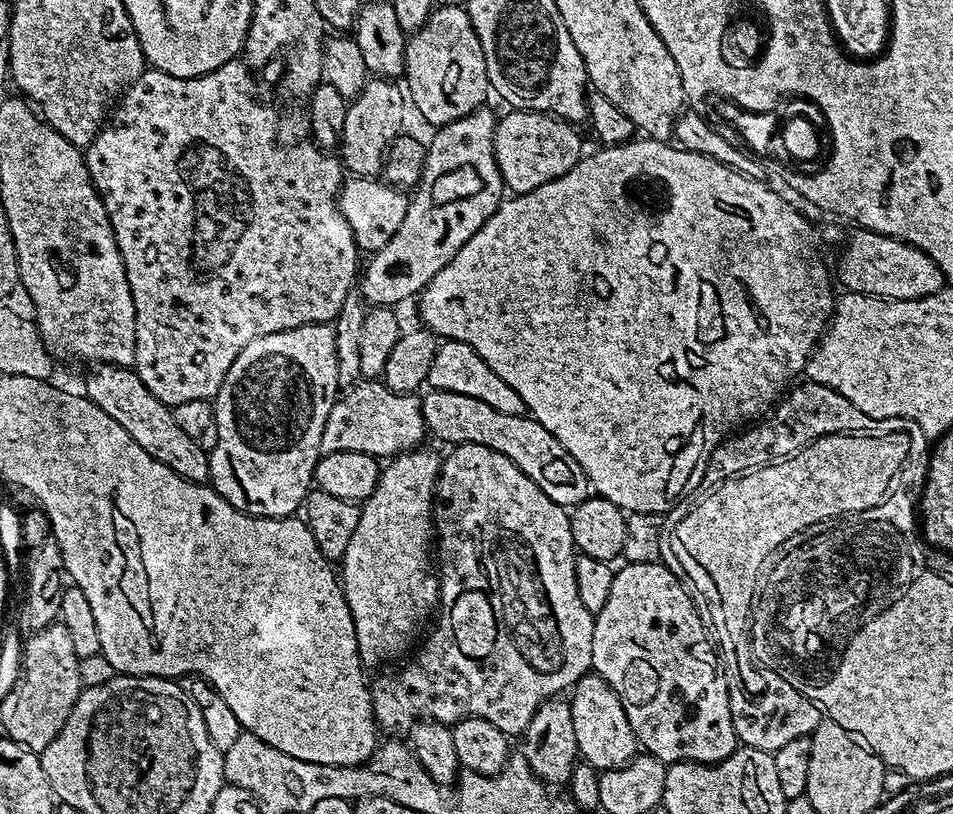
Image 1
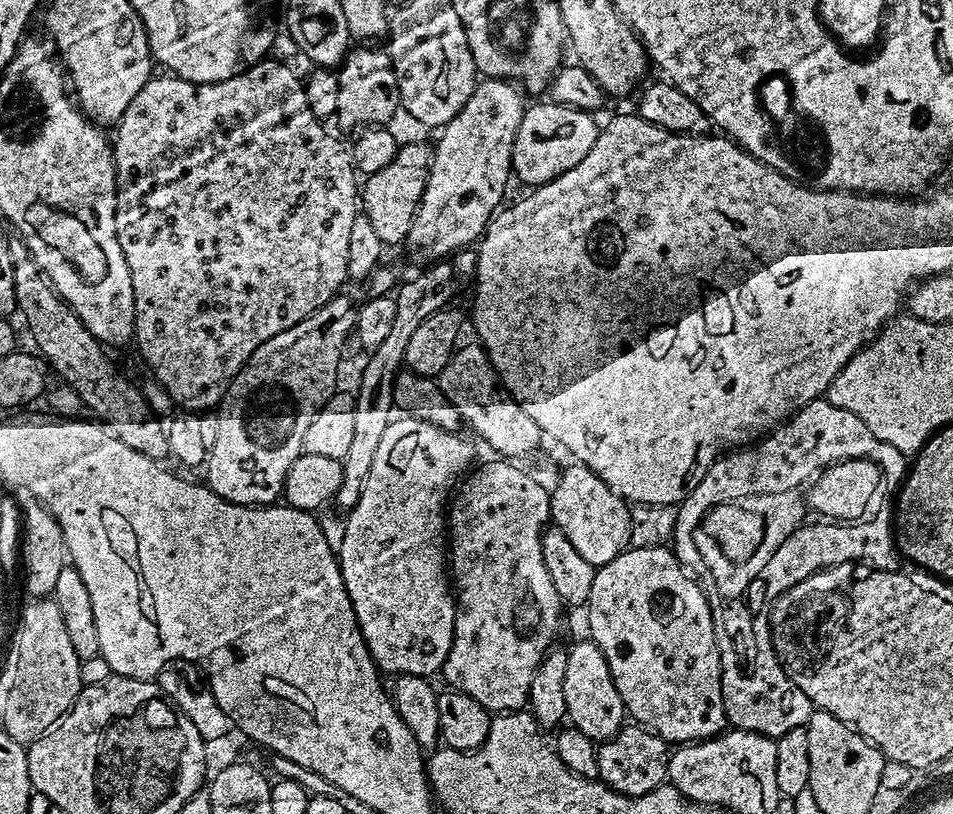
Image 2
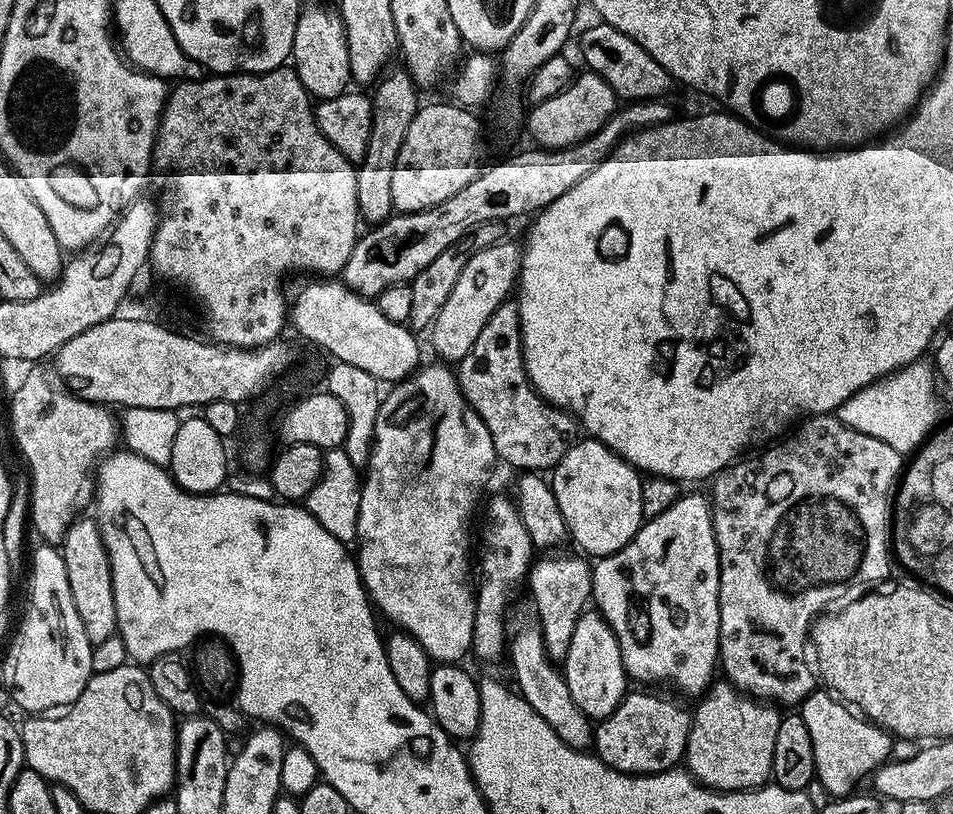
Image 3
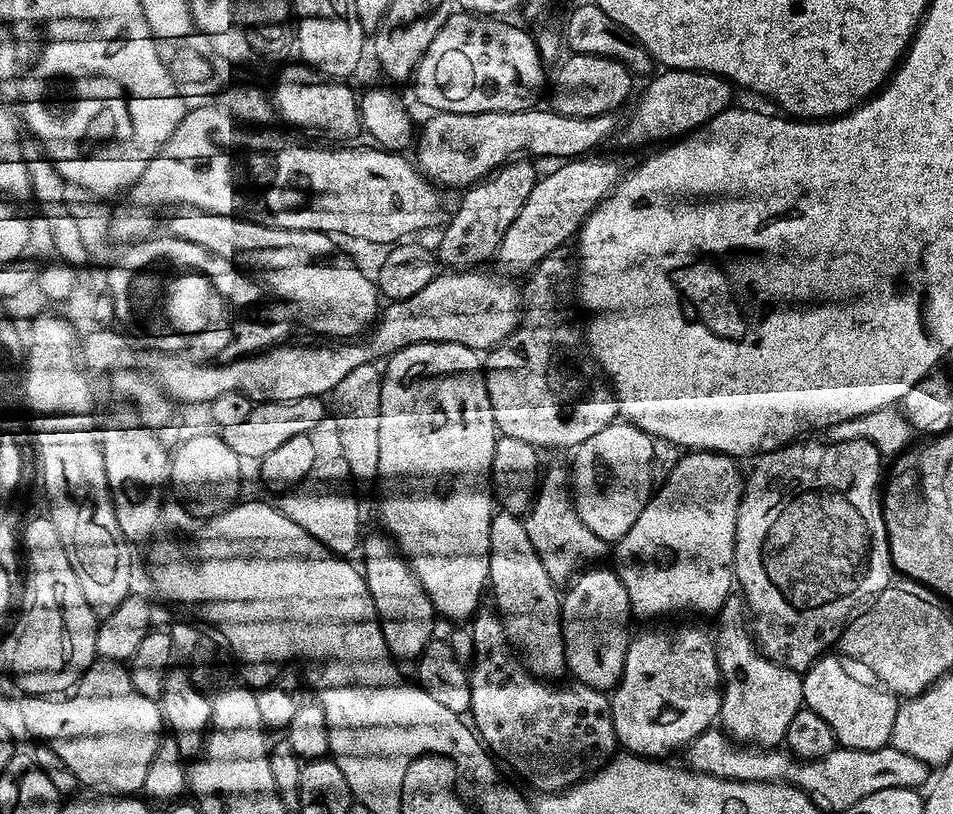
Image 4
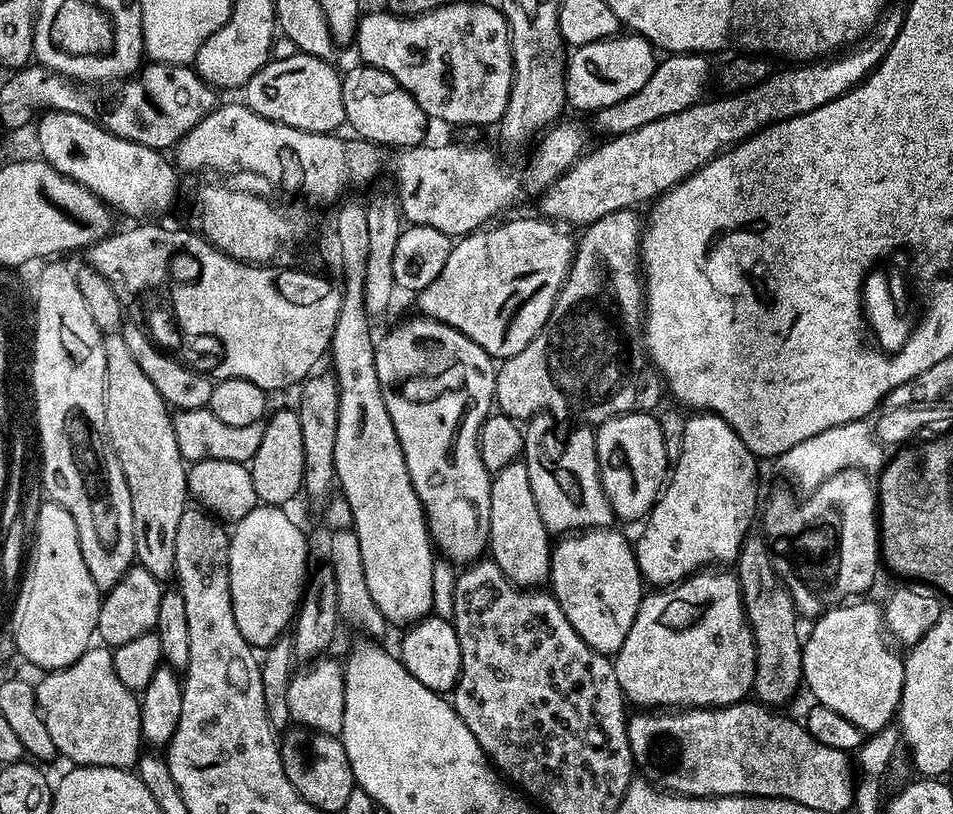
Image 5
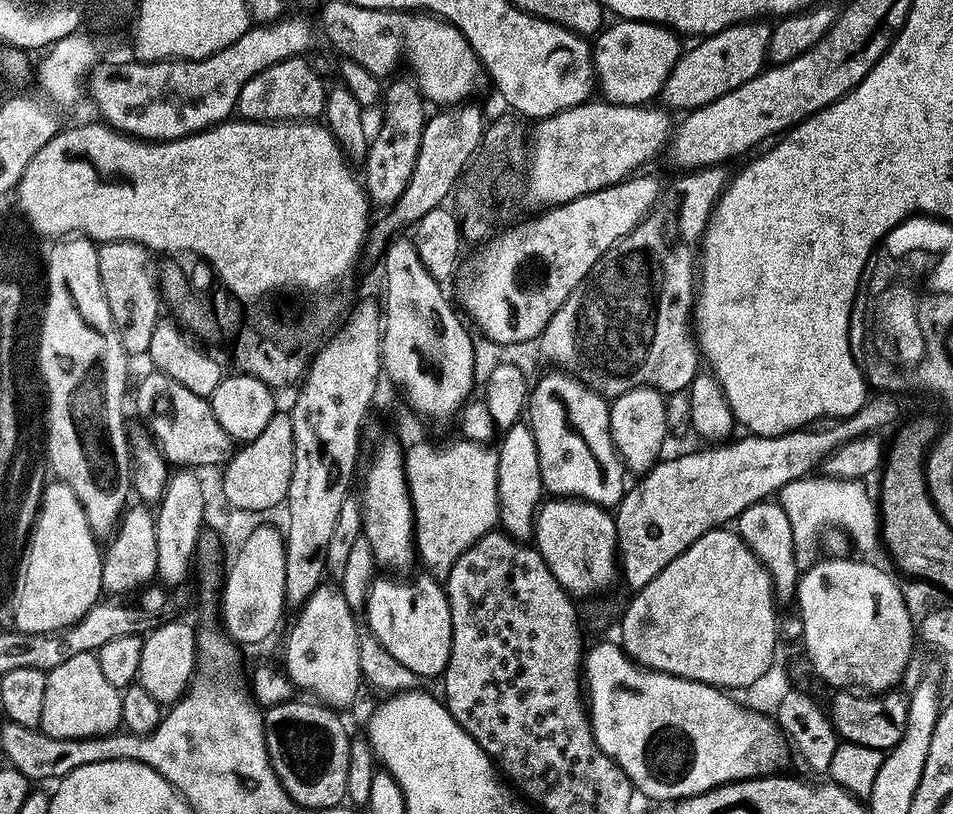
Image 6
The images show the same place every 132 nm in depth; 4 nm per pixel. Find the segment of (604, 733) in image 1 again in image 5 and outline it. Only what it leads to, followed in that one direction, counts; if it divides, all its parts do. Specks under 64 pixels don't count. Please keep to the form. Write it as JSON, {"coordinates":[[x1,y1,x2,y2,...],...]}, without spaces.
{"coordinates":[[612,526,585,528,557,539,552,549,550,573,550,591,555,596,558,606,562,606,562,614,566,614,570,626,578,630,586,646,609,658,615,657,622,642,626,642,626,634,630,634,630,626,634,626,638,606,646,595,646,581,640,574,633,541,627,540,622,533,615,532,616,530]]}

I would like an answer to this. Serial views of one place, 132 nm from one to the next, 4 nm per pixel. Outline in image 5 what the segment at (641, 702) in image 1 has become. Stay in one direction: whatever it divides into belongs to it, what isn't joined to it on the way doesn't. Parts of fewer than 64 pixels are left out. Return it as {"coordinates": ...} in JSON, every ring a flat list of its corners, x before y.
{"coordinates":[[697,411,685,419,678,458,671,465,670,475,659,498,643,521,644,529,640,537,634,540,640,574,649,585,671,586,680,583,693,572,709,566,728,566,735,561,740,555,741,546,753,531,752,519,758,516,761,496,756,464,758,457,720,416,713,412]]}

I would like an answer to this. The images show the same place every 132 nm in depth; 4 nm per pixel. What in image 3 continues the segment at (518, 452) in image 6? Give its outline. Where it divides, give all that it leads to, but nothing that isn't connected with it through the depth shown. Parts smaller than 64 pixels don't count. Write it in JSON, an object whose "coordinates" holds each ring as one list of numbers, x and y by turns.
{"coordinates":[[536,622,532,624,520,624,516,628,516,633,511,633,510,643,506,648,507,659,512,659,512,672,516,675,515,691,519,692,522,699,529,704,566,742,566,746,588,750,594,744,594,724,582,710,578,710,578,702,570,698,570,686,566,686,566,678,563,671,549,658,546,646,542,642,540,625]]}

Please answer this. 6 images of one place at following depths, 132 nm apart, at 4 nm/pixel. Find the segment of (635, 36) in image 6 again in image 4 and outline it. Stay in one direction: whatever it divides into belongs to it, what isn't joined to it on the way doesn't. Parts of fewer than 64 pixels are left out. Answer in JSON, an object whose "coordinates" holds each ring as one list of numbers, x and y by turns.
{"coordinates":[[569,55,569,60,559,61,560,69,556,77,551,77,552,104,551,107,557,112,567,116,597,116,607,112,615,113,616,107,627,98,631,97,633,73,628,67,619,64,610,56,578,56]]}

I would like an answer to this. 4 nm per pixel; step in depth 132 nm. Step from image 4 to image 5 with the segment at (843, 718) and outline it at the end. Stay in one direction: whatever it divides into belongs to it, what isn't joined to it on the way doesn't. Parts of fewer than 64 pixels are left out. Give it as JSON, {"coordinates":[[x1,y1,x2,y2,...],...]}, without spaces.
{"coordinates":[[868,598,845,602,828,609,813,624,816,625,813,626,812,633,809,636,807,633,802,644,802,680,806,688,812,691,811,699,822,706,830,706,830,710,842,714,846,722,854,722,854,726,858,726,858,730,865,734,876,733,891,725,902,698,904,661,901,653,898,654,891,648,893,645,886,635,881,605,871,604]]}

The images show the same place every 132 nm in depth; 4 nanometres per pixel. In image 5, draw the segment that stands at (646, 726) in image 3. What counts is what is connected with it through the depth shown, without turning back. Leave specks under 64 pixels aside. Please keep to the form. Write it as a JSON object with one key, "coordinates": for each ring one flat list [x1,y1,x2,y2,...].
{"coordinates":[[701,570,693,572,678,584,652,590,645,595,638,606,638,614,634,618,634,626,630,626,630,634,626,634,626,642,616,651,614,657,618,686,622,686,625,701,629,705,640,704,644,710,683,710,685,708,724,708,727,704,738,704,744,696,753,691,754,674,756,673,756,643,752,637,752,628,748,625,748,615,744,612,744,599,740,593,740,582,732,570]]}

